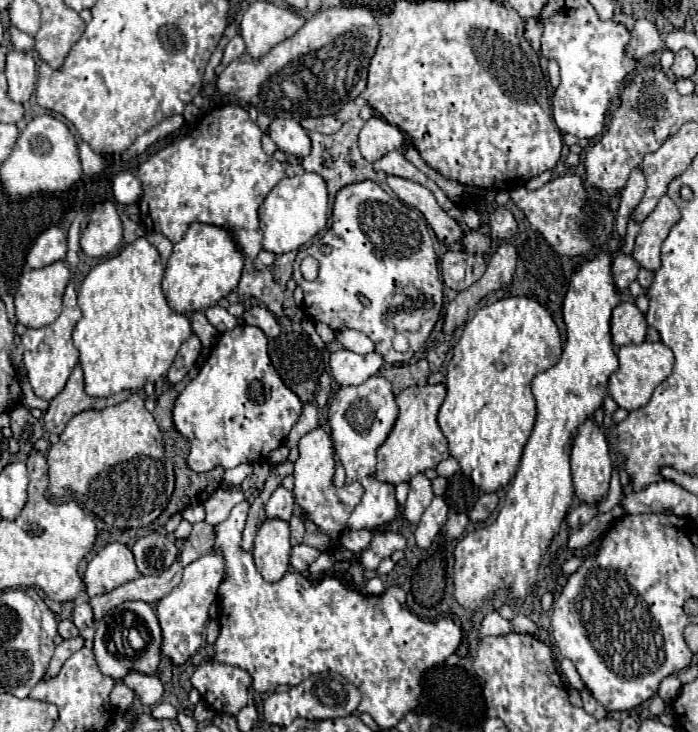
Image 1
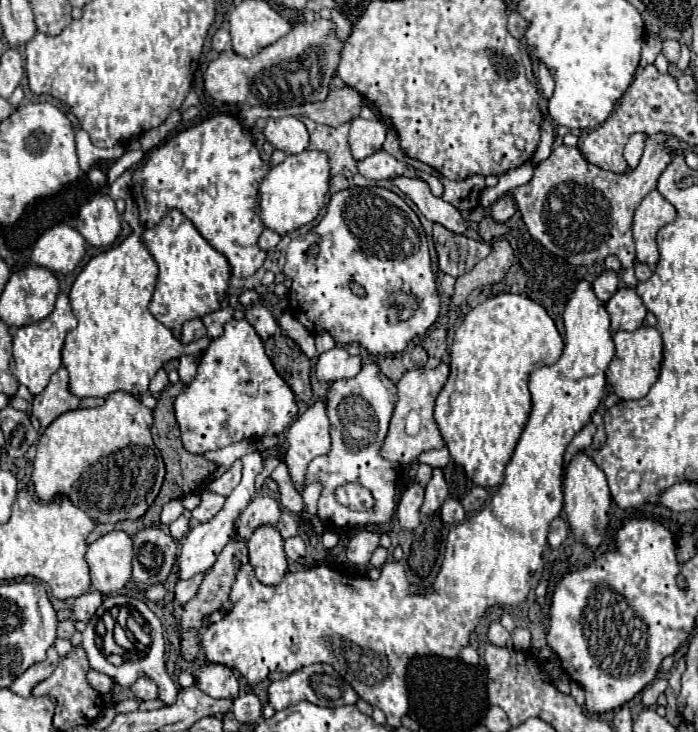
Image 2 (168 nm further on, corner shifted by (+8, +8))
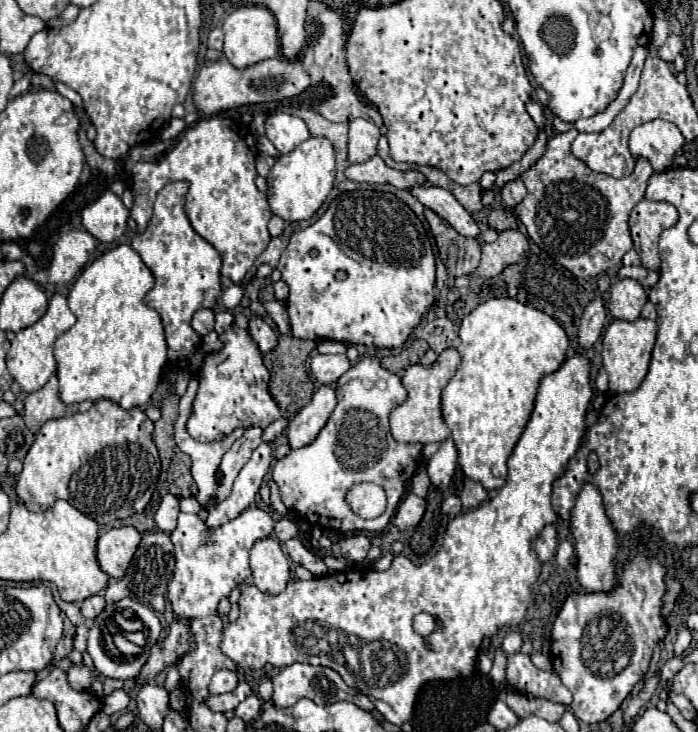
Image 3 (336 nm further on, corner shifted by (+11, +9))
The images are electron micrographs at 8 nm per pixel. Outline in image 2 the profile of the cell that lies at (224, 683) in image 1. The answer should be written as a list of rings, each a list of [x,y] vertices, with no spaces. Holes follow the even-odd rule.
[[[205,665],[195,677],[195,683],[215,699],[235,699],[239,693],[237,677],[225,665]]]

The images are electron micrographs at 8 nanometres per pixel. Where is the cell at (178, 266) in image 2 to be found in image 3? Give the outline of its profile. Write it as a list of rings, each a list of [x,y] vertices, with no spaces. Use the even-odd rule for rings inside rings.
[[[184,182],[168,184],[162,188],[154,202],[154,216],[142,234],[132,238],[132,248],[140,254],[144,264],[156,278],[154,288],[146,294],[146,306],[154,308],[164,324],[168,358],[176,362],[182,356],[190,356],[200,346],[200,336],[190,326],[190,318],[200,308],[214,308],[220,294],[220,268],[222,258],[212,244],[194,232],[184,212]]]

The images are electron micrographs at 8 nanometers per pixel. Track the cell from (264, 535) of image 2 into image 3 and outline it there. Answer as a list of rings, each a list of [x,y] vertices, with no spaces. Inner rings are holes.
[[[260,538],[250,550],[252,582],[266,594],[280,594],[290,580],[288,558],[280,542],[274,538]]]

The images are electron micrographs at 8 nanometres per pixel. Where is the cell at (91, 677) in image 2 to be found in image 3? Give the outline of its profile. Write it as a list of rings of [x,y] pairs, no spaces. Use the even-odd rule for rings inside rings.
[[[74,664],[68,670],[68,682],[72,684],[72,688],[76,690],[90,690],[90,686],[94,684],[96,676],[92,674],[90,668],[86,668],[84,664]]]

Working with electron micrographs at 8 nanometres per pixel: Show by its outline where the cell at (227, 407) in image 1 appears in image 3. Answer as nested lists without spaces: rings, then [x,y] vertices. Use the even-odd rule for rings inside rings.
[[[238,326],[220,334],[222,348],[210,352],[200,368],[200,386],[186,422],[186,432],[198,442],[218,442],[236,428],[266,428],[282,418],[278,404],[268,392],[270,372],[262,362],[262,352],[252,336]]]

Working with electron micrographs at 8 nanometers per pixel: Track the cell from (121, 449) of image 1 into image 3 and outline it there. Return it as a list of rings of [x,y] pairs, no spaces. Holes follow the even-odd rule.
[[[98,400],[84,414],[48,420],[36,434],[36,440],[24,458],[24,468],[16,484],[20,502],[24,502],[28,510],[38,512],[52,508],[52,504],[62,498],[88,518],[96,520],[100,526],[142,512],[156,490],[156,480],[160,474],[160,458],[152,442],[152,428],[154,424],[142,408],[124,410],[112,400]]]

